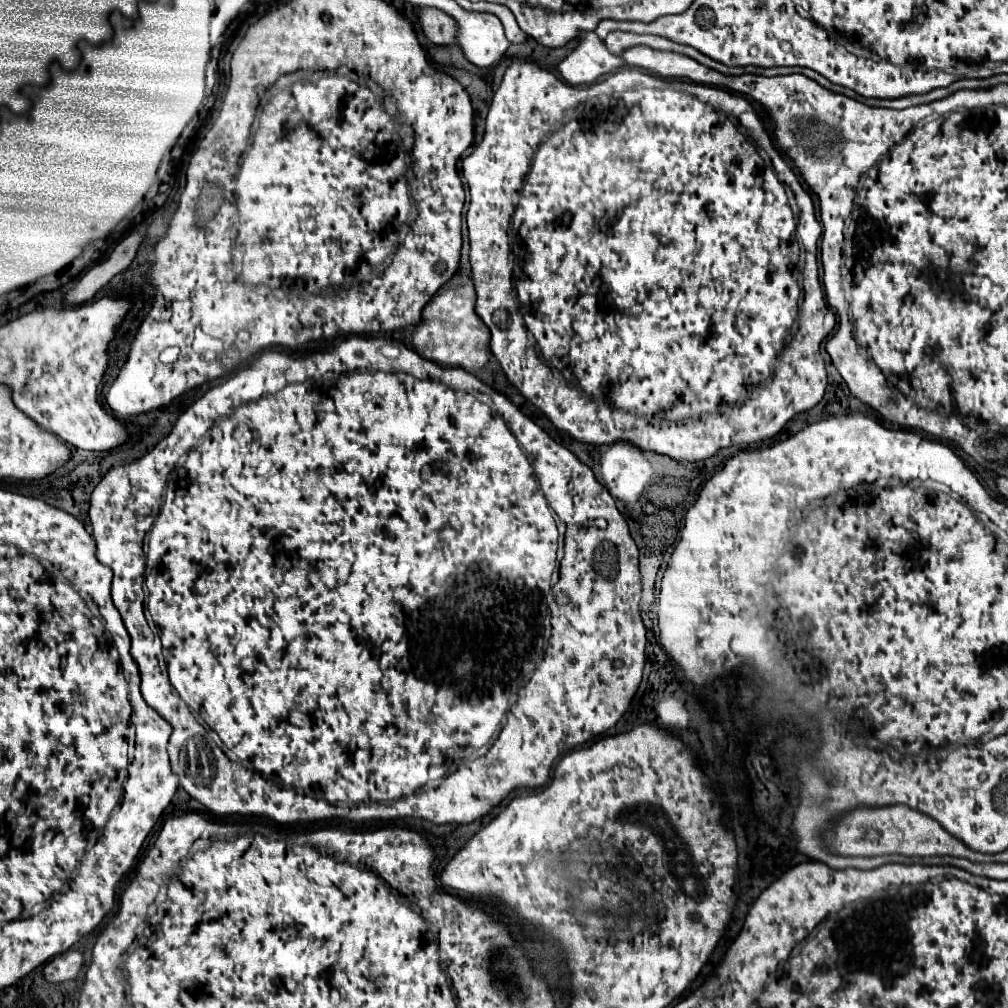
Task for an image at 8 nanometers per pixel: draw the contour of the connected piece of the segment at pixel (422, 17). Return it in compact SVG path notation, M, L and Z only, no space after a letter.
M420 7L418 23L426 39L430 39L436 45L450 45L456 41L456 23L452 21L452 17L438 9Z

